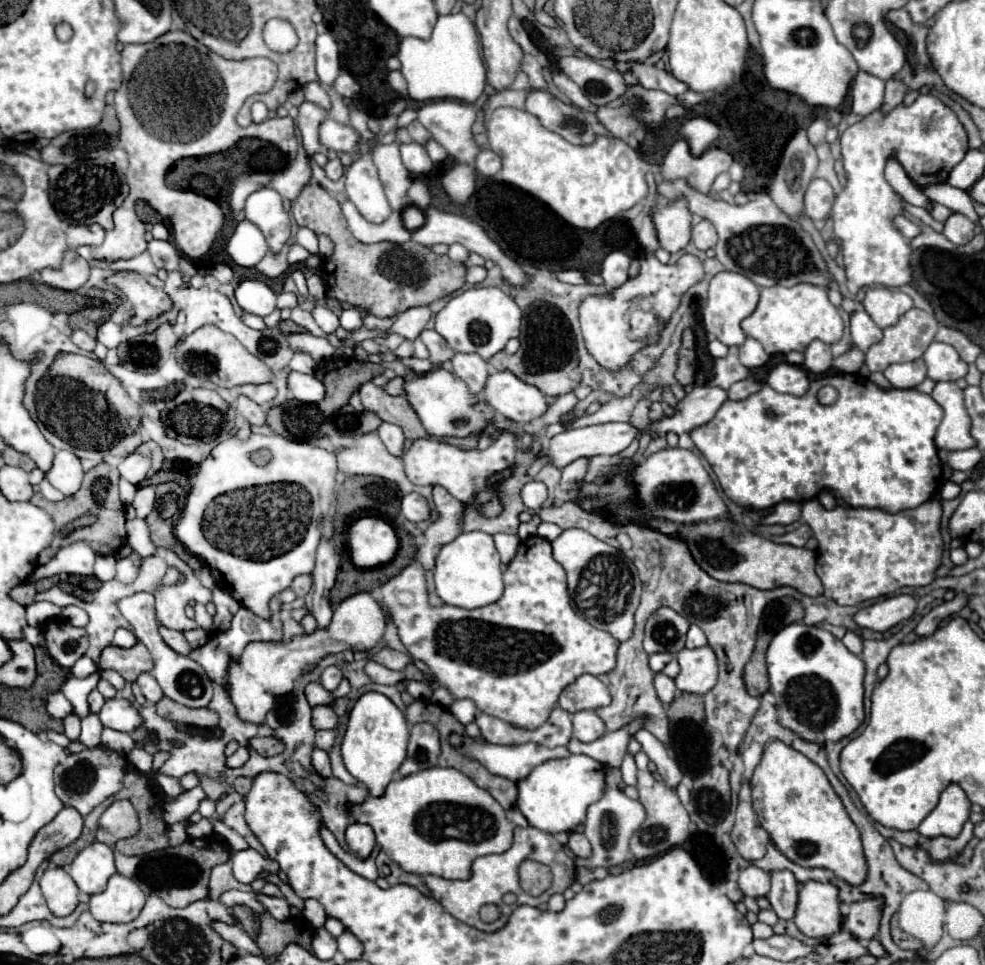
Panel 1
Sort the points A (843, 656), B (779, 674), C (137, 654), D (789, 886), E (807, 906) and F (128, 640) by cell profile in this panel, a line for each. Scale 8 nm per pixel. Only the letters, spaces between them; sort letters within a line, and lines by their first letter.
A B
C
D
E
F

